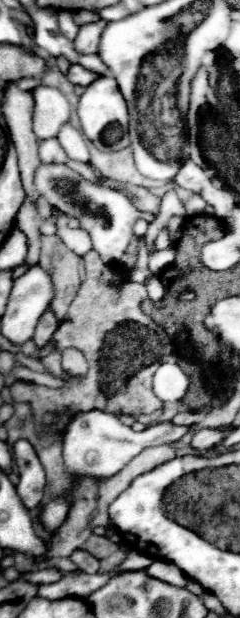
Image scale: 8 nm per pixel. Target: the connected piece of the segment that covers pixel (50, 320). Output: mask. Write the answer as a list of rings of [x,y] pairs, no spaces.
[[[47,309],[41,315],[39,323],[37,323],[37,329],[35,329],[35,335],[33,335],[35,345],[37,347],[43,347],[51,339],[51,335],[57,331],[57,327],[59,327],[59,319],[55,317],[55,313],[51,309]]]

